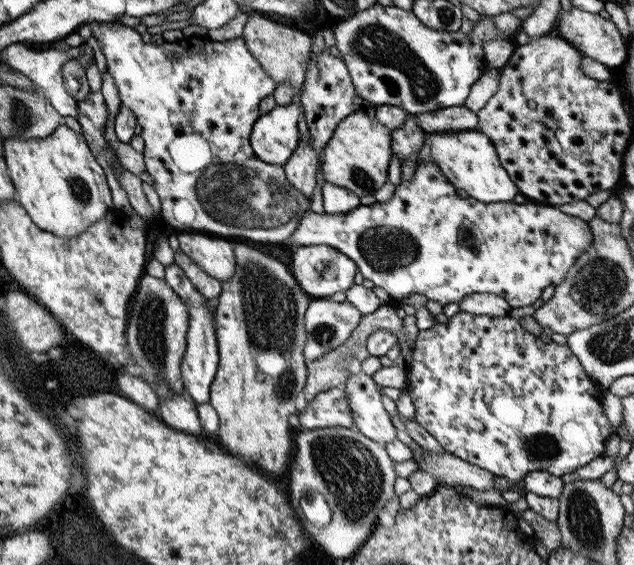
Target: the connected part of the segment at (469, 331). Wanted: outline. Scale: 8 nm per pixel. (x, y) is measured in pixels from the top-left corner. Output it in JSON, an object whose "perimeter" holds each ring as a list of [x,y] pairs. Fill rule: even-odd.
{"perimeter":[[[460,310],[454,316],[449,317],[447,324],[435,323],[431,328],[419,331],[413,348],[412,359],[408,368],[405,369],[405,373],[407,390],[416,410],[413,420],[432,434],[436,438],[436,442],[446,452],[452,453],[470,464],[475,464],[494,475],[503,476],[509,482],[523,480],[526,474],[532,470],[544,470],[544,472],[560,477],[576,472],[590,461],[604,455],[604,442],[610,438],[612,433],[611,424],[604,410],[602,410],[601,399],[605,390],[588,376],[568,345],[543,342],[538,336],[526,331],[514,315],[503,317],[478,316]]]}

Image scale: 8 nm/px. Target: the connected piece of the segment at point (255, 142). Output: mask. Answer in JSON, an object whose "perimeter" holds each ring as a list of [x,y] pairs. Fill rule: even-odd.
{"perimeter":[[[290,103],[287,106],[277,104],[268,113],[260,115],[252,127],[249,140],[254,155],[262,162],[282,168],[294,154],[300,140],[300,114],[300,108]]]}

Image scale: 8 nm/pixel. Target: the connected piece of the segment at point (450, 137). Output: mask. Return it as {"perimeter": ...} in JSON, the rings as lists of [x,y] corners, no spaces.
{"perimeter":[[[462,129],[454,132],[426,133],[416,165],[434,162],[443,176],[456,190],[466,190],[468,196],[480,202],[508,202],[520,194],[518,187],[510,180],[507,170],[500,165],[498,154],[488,138],[480,130]]]}

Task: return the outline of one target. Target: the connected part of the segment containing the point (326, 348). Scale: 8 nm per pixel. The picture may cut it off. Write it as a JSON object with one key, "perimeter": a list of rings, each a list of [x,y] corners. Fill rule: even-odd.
{"perimeter":[[[312,298],[305,312],[305,360],[318,360],[342,346],[351,337],[362,317],[363,314],[348,301]]]}

